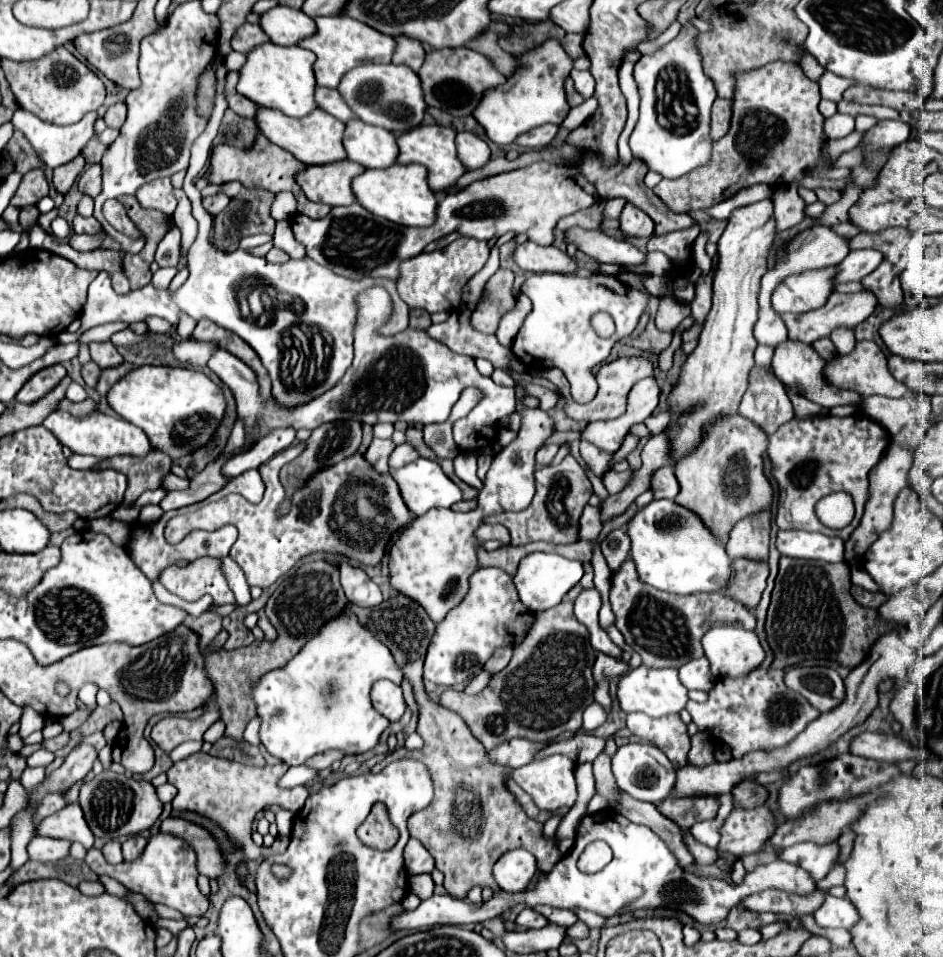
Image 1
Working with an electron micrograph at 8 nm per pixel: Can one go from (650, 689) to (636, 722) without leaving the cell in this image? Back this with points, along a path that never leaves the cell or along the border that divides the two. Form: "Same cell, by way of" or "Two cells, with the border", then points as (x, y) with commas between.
Two cells, with the border (627, 714), (642, 712), (646, 713), (646, 715), (649, 715), (650, 717), (665, 717), (674, 713), (680, 714)

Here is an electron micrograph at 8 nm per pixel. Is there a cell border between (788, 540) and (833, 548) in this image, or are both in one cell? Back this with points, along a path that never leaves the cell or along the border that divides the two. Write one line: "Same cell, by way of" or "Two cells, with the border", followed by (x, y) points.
Same cell, by way of (812, 554)

